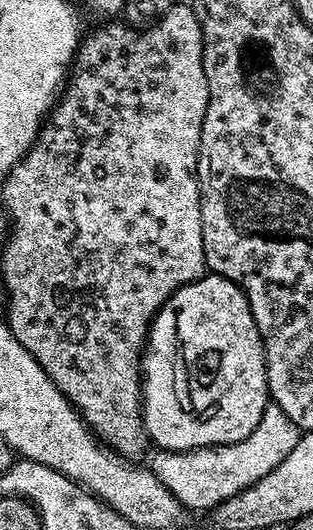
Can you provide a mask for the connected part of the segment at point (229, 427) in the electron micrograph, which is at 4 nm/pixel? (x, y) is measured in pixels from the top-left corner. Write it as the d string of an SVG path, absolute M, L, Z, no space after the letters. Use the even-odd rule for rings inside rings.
M208 273L196 282L183 286L174 296L158 310L155 319L147 332L147 347L141 359L141 381L143 383L143 427L147 430L148 439L161 450L200 450L203 446L224 446L237 440L245 440L253 428L257 428L257 420L269 405L267 393L267 369L265 368L265 352L261 332L253 320L253 312L243 289L233 284L220 274Z

